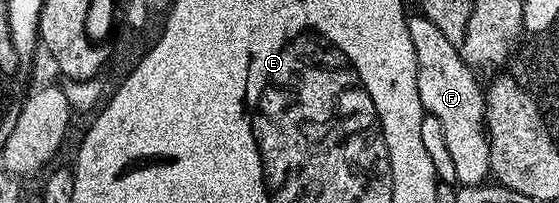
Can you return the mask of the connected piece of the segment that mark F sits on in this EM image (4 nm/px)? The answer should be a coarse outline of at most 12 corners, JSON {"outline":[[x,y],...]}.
{"outline":[[424,16],[409,18],[419,100],[461,186],[490,177],[485,90]]}

